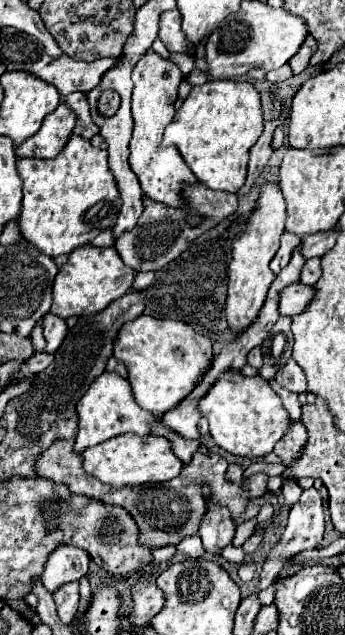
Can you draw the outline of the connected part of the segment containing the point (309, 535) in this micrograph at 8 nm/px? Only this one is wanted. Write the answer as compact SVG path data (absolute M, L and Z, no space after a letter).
M312 487L312 489L306 489L302 493L302 497L298 499L298 503L290 509L288 523L280 537L280 541L272 547L272 551L268 553L266 561L264 561L264 567L262 567L262 573L260 573L260 579L258 579L258 591L266 589L268 585L272 585L278 577L278 573L282 571L284 563L294 557L296 553L304 551L304 549L314 549L322 543L322 535L325 530L325 518L324 509L322 509L322 499L320 499L320 493Z

